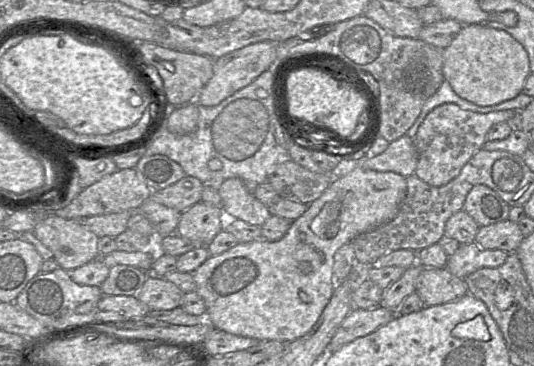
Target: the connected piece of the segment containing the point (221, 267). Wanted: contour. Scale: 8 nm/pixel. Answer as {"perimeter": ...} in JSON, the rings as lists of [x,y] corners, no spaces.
{"perimeter":[[[354,169],[332,179],[330,186],[306,212],[291,223],[288,232],[278,241],[266,240],[238,243],[228,251],[210,256],[195,271],[195,291],[206,305],[206,321],[234,335],[260,341],[292,342],[305,335],[317,322],[330,301],[336,282],[333,275],[334,254],[357,236],[392,221],[406,196],[406,178],[395,172]]]}

